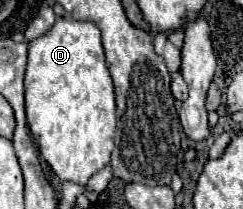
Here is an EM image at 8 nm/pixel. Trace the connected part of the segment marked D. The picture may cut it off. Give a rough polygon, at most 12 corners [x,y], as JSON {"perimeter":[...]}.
{"perimeter":[[95,23],[29,43],[25,113],[61,181],[109,163],[115,91]]}

